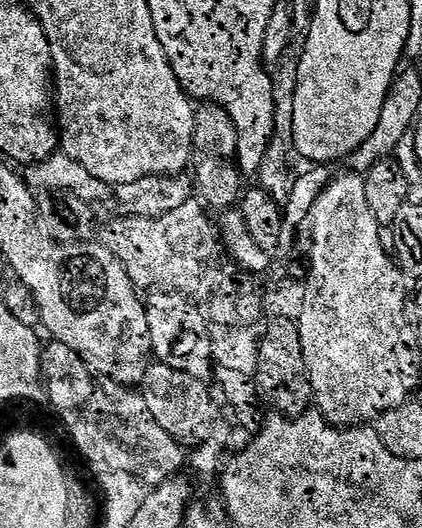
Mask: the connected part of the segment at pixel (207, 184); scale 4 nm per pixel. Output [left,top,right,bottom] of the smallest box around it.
[190,104,241,207]

